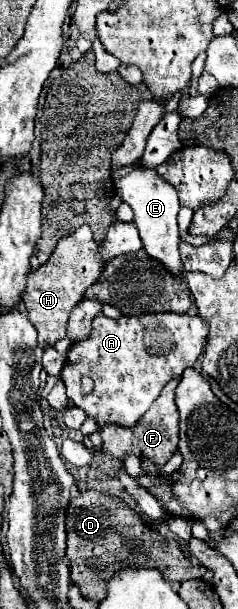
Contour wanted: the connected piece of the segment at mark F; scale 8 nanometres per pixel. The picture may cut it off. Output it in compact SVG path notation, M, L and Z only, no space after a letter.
M179 378L171 380L161 396L153 402L153 406L143 414L143 418L131 428L119 428L119 424L105 424L101 428L103 448L117 460L123 462L127 454L137 454L141 460L151 460L159 470L167 464L167 460L179 448L179 410L175 406L175 388L179 386Z

